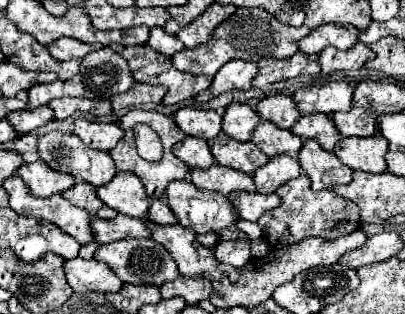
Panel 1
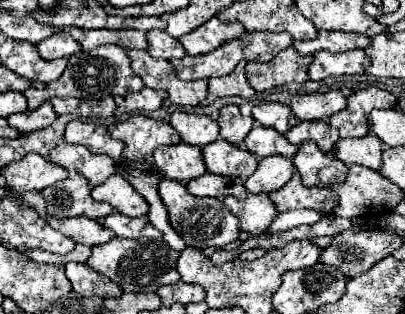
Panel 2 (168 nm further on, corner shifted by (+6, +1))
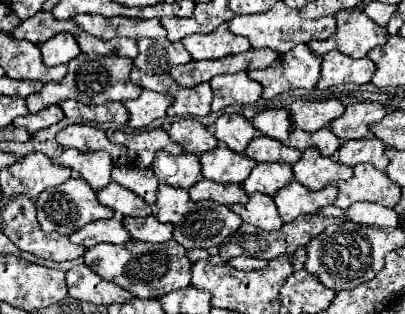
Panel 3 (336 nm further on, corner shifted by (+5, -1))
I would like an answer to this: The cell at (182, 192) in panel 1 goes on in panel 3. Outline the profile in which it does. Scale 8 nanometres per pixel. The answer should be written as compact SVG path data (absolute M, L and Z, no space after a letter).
M166 184L158 186L158 202L156 202L156 218L160 222L170 222L174 226L174 240L178 244L182 244L184 248L214 248L218 244L224 242L224 238L228 234L232 234L234 230L238 230L238 226L242 224L242 220L238 218L238 214L234 214L228 206L212 202L212 200L202 200L202 202L194 202L188 196L188 190L182 188L172 188Z

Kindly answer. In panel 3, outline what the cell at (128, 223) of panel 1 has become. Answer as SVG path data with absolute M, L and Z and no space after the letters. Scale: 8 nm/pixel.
M126 216L122 220L122 224L130 232L130 236L136 238L136 240L144 240L144 242L166 242L166 240L172 238L170 224L158 222L156 216L146 216L146 218Z

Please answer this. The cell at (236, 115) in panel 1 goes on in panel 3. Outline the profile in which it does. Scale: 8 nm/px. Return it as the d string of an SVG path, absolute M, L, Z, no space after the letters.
M222 114L214 124L214 134L234 152L244 152L248 142L258 134L242 114Z

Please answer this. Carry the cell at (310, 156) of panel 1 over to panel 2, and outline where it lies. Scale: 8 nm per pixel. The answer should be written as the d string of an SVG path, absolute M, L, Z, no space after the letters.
M309 140L299 146L299 152L293 158L293 166L301 174L305 186L329 188L341 184L347 178L347 166L339 158L321 152L317 144Z

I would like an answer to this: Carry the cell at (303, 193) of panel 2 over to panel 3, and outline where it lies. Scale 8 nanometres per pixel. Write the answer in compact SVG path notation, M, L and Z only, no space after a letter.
M294 180L274 194L274 202L278 206L280 218L284 222L292 222L298 216L312 214L314 210L332 204L336 196L338 196L338 188L334 184L328 184L318 192L310 192L306 186Z

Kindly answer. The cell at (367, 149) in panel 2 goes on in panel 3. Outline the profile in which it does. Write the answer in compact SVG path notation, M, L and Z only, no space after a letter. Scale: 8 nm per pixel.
M366 138L366 140L348 140L338 150L338 162L346 166L356 166L360 162L368 162L376 166L378 170L384 170L388 166L386 162L386 146L378 138Z

